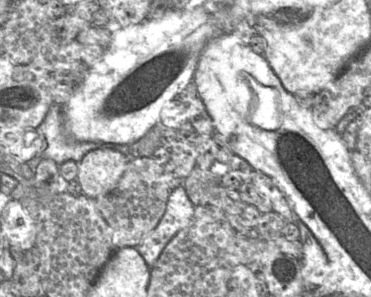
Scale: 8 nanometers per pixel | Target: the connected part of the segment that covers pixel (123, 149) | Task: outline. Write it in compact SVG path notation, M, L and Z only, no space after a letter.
M52 104L37 130L44 140L44 149L39 156L28 161L33 169L36 168L40 158L52 159L58 165L69 160L79 162L89 151L104 146L129 157L129 145L102 145L73 139L65 128L63 106L57 104Z

